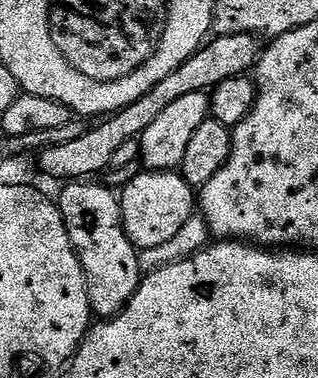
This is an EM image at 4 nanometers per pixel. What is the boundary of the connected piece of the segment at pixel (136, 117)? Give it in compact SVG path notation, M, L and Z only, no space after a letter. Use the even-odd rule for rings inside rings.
M253 33L215 36L207 40L201 49L196 50L184 63L180 63L180 67L176 67L172 75L160 79L160 83L156 83L156 87L152 87L148 95L136 99L136 103L91 124L80 139L69 140L68 143L62 143L60 146L43 149L36 157L39 167L48 176L55 177L58 183L73 183L83 179L97 178L96 175L101 169L111 168L112 155L116 155L116 150L123 143L139 140L143 131L152 127L156 115L160 115L160 111L167 109L170 104L176 103L180 95L206 93L214 90L220 83L224 83L224 79L249 74L257 66L263 48L263 42Z

